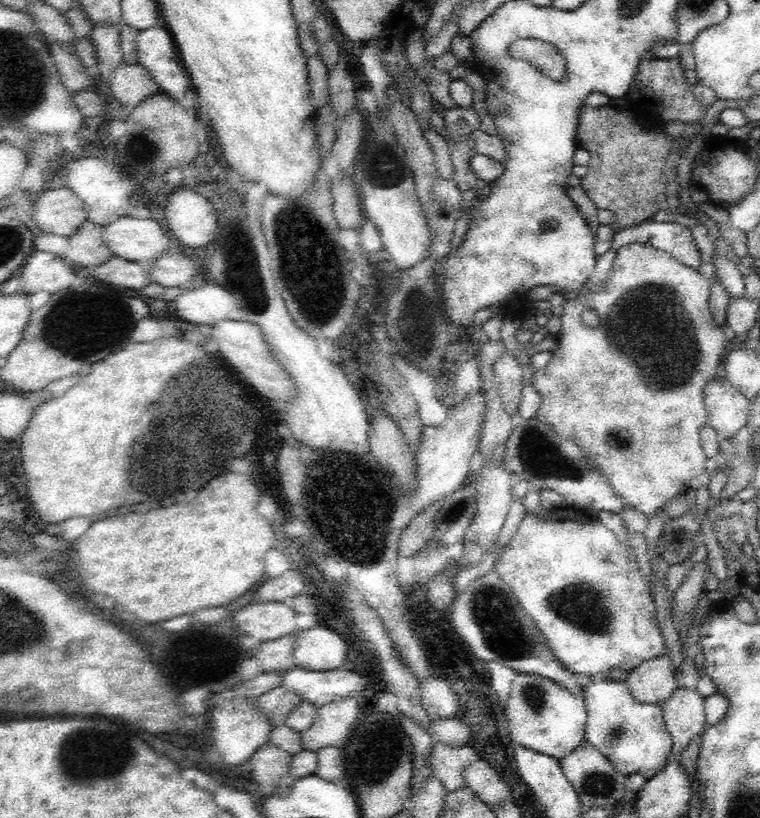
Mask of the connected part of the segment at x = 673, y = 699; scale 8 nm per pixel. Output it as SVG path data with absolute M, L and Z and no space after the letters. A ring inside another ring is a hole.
M676 688L674 694L664 702L662 714L674 744L670 760L676 760L676 756L688 748L692 738L702 734L702 728L706 728L704 698L698 694L698 690Z

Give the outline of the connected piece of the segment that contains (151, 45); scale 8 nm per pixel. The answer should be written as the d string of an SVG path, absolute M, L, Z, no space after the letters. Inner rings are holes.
M164 24L142 30L136 38L136 48L138 64L146 66L152 72L162 92L176 102L184 102L192 84L188 68L174 44L170 30Z

